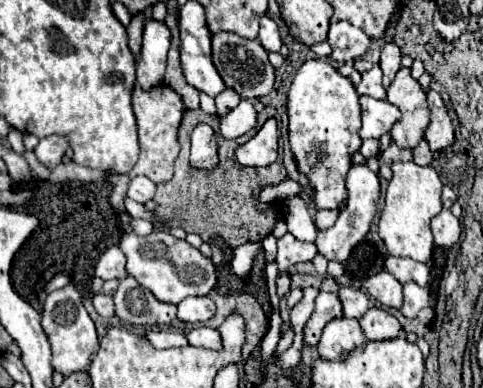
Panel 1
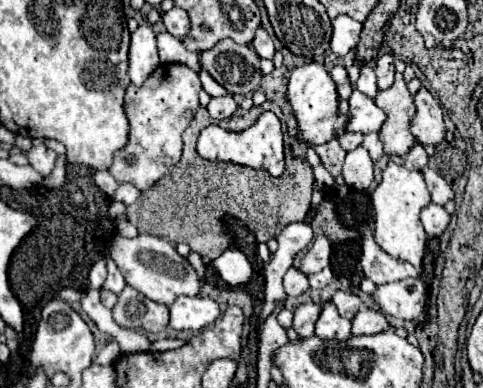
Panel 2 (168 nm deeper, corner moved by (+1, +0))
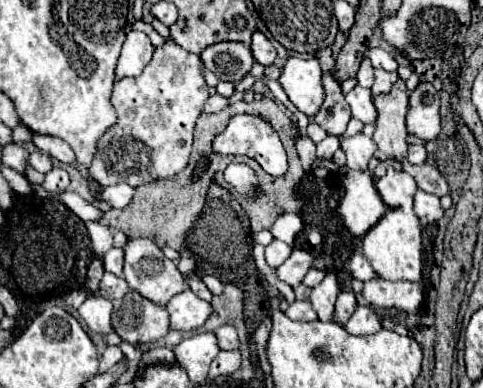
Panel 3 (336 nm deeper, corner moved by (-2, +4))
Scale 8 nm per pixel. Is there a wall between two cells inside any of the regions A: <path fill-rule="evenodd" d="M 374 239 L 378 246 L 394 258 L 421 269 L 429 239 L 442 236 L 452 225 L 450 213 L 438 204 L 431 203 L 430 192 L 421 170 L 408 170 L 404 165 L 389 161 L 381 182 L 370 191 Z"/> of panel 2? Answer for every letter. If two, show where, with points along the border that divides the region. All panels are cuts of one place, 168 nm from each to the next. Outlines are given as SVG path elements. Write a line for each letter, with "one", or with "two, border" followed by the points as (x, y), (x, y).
A: two, border (431, 203), (419, 214), (420, 223), (429, 238)

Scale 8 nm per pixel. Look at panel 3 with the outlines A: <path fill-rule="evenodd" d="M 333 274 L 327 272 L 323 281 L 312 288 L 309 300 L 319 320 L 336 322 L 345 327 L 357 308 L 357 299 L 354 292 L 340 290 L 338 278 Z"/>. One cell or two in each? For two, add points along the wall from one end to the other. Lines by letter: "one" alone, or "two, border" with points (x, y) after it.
A: two, border (340, 290), (334, 301), (333, 313), (331, 315), (332, 320)

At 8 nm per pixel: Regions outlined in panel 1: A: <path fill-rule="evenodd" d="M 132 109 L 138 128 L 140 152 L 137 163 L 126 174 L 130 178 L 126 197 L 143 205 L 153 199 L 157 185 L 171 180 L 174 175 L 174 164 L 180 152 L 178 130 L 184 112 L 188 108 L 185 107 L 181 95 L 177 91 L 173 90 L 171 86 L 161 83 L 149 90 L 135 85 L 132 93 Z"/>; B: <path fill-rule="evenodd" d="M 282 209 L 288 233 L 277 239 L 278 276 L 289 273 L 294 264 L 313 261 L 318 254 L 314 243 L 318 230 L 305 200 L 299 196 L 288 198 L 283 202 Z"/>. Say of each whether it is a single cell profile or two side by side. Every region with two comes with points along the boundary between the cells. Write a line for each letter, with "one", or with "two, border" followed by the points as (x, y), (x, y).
A: two, border (130, 179), (133, 176), (142, 174), (156, 185)
B: two, border (288, 233), (292, 233), (301, 241), (313, 243)

